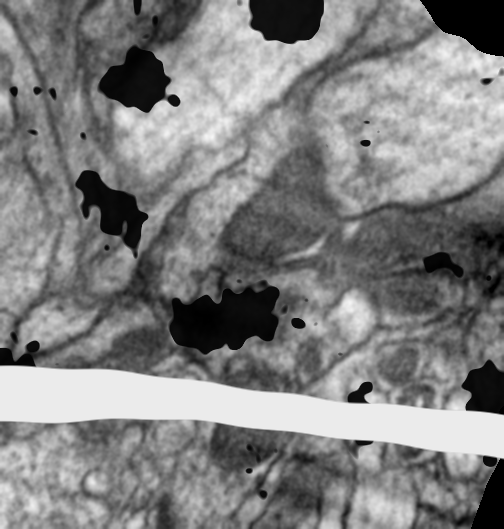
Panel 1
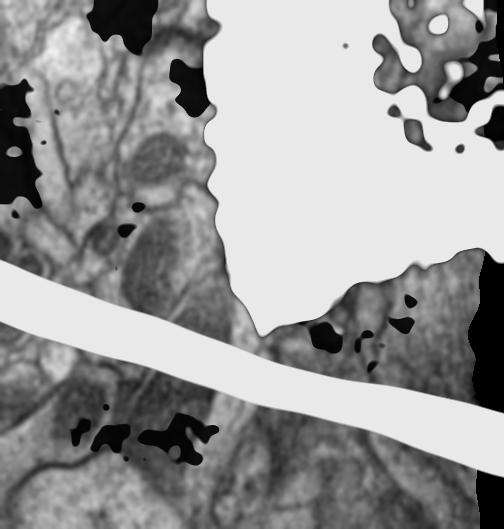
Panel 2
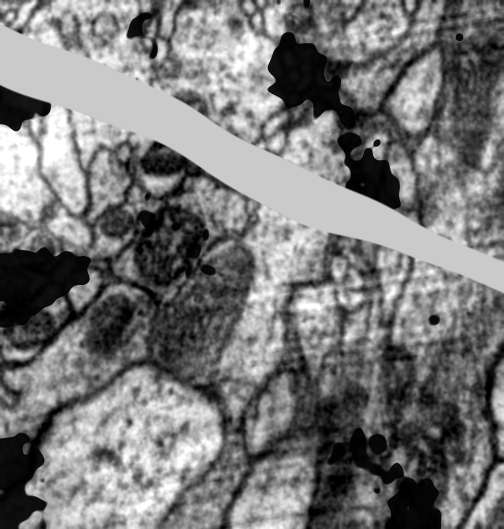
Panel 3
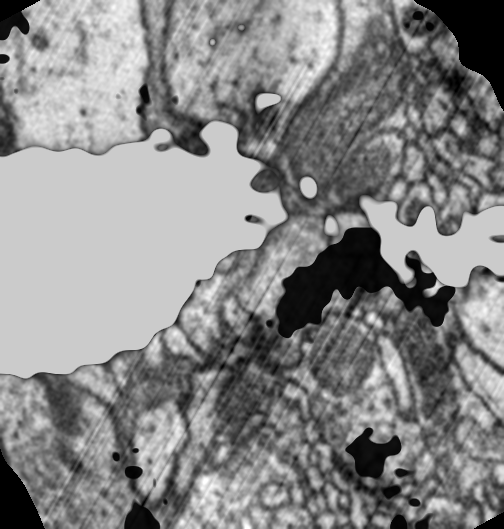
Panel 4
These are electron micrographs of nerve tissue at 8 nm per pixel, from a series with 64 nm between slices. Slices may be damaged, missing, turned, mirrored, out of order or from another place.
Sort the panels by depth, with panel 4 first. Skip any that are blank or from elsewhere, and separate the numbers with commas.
4, 1, 2, 3

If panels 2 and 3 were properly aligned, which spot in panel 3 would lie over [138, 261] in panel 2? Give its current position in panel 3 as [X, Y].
[151, 240]

